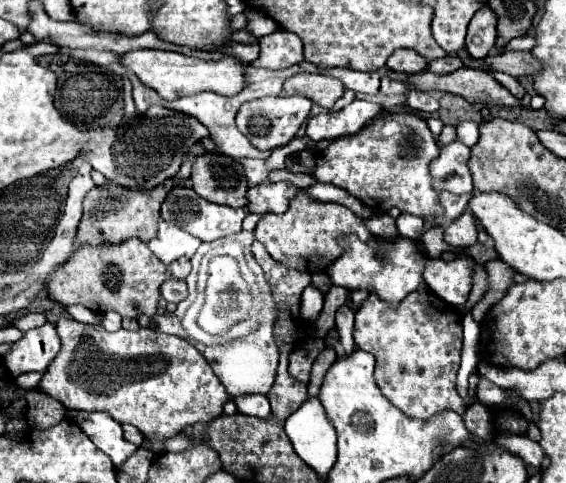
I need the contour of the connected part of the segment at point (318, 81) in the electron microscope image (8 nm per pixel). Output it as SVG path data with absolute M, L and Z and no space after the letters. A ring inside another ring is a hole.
M296 73L284 83L286 95L304 95L318 103L320 107L330 109L338 97L344 93L344 85L338 79L310 73Z

